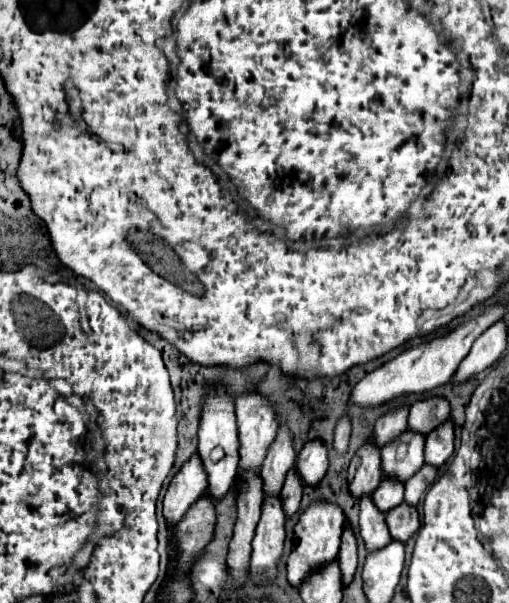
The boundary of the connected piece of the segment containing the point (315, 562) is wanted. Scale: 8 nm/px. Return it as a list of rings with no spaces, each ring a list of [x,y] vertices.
[[[313,500],[305,512],[299,516],[293,532],[295,532],[295,548],[289,554],[287,560],[287,580],[293,586],[301,586],[303,578],[323,566],[325,562],[331,562],[337,558],[339,552],[339,542],[341,542],[341,530],[343,530],[343,520],[345,514],[335,502],[325,502],[325,500]]]

